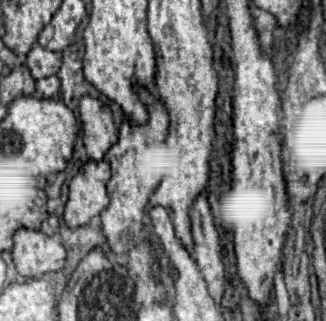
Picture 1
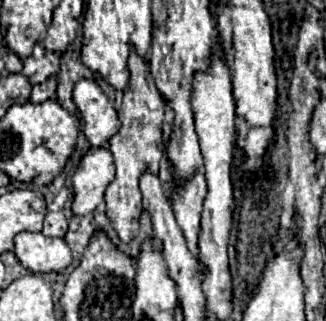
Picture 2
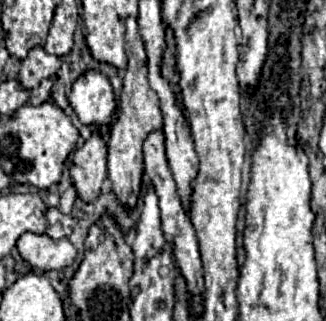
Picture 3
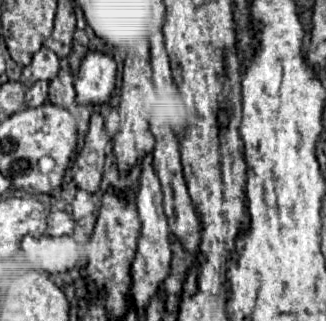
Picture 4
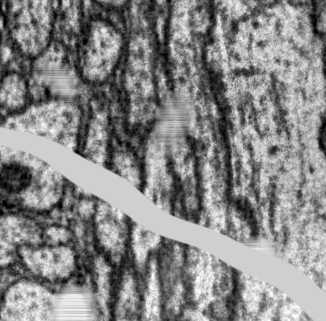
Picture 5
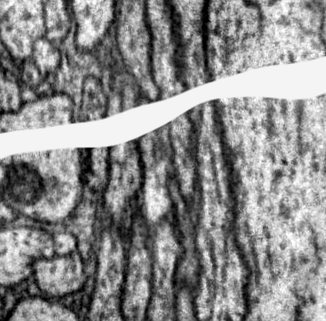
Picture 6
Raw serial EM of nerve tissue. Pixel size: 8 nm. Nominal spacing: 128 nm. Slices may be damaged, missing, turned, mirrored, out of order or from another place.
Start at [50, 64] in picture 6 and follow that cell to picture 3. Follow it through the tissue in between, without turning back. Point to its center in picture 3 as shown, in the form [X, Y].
[39, 65]

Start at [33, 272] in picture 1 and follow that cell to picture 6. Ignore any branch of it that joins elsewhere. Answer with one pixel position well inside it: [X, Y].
[58, 277]

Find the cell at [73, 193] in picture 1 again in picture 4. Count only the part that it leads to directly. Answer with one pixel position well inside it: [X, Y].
[88, 167]

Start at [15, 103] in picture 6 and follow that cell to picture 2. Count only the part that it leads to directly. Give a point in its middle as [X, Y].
[15, 89]

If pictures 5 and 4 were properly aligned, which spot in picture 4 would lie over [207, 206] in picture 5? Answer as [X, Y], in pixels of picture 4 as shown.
[203, 215]

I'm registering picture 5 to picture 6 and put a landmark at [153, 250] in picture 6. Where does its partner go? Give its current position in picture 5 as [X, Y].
[146, 247]

